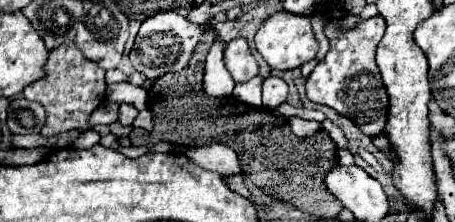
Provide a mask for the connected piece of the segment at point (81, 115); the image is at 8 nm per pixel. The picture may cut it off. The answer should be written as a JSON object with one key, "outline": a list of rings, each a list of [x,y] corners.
{"outline":[[[66,40],[64,44],[60,44],[58,48],[54,48],[50,52],[50,58],[46,64],[46,78],[30,84],[22,94],[26,100],[40,102],[46,108],[48,120],[46,120],[46,128],[42,128],[44,136],[56,136],[66,130],[84,132],[90,128],[88,120],[90,120],[92,112],[106,98],[106,80],[104,80],[102,68],[96,62],[88,60],[76,48],[76,44],[72,40]]]}

